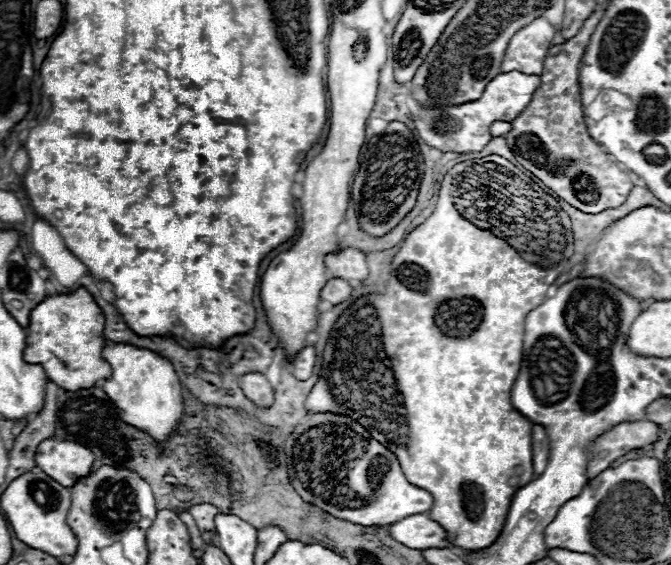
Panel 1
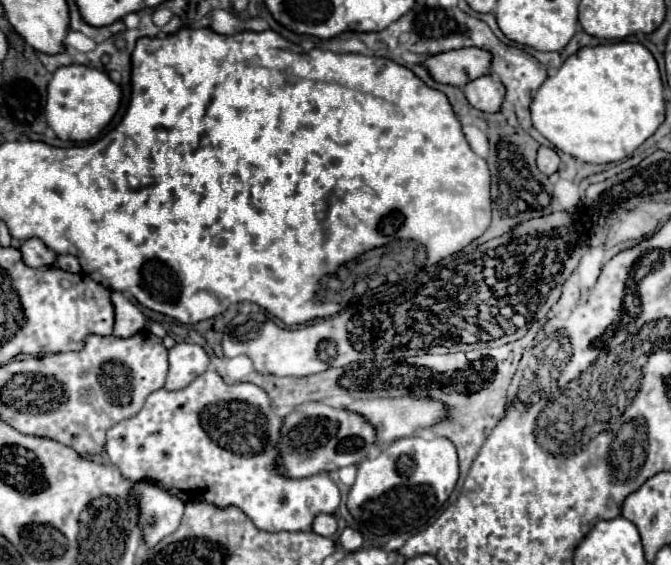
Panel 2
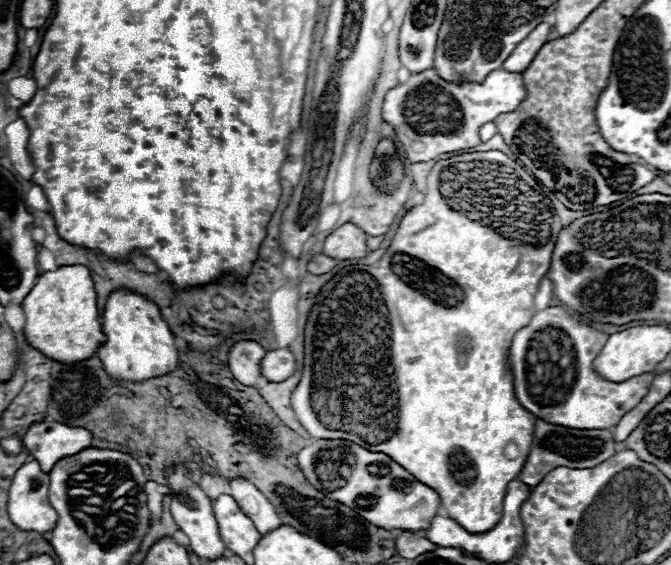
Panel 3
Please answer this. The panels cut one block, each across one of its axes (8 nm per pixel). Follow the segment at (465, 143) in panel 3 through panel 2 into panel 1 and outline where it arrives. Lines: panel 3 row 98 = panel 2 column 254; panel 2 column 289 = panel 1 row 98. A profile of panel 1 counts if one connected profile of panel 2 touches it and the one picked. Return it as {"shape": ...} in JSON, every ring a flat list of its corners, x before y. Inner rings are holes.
{"shape":[[506,72,492,78,484,94,474,102,464,102,456,106,444,106,444,108,426,108,420,106,420,116,412,118,414,132,430,146,438,148,442,152,480,152,490,140,490,124,494,120,510,122,514,120,532,100,532,94,540,88,540,76,528,76,522,72]]}

